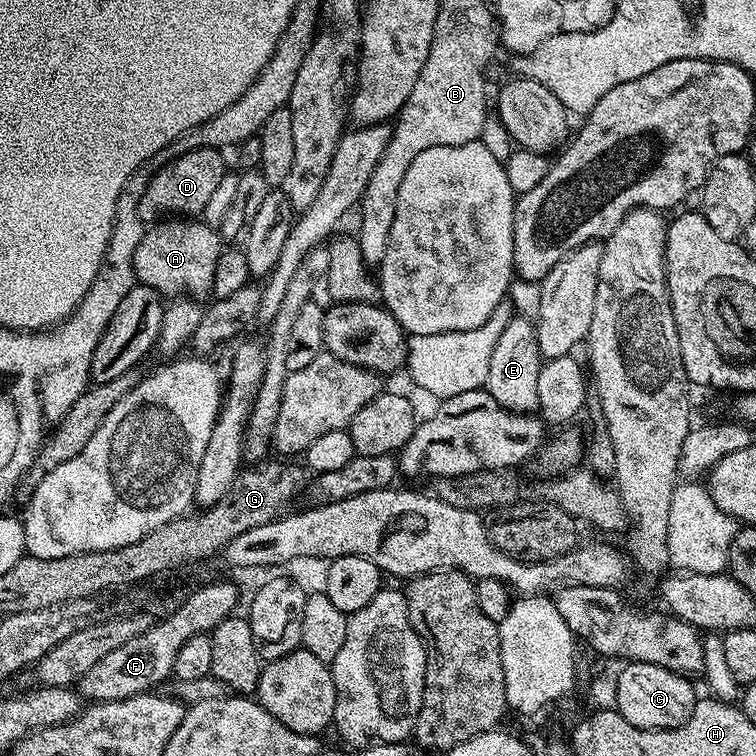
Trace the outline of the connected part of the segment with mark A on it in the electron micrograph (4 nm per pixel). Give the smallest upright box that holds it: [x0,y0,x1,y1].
[134,218,222,298]

